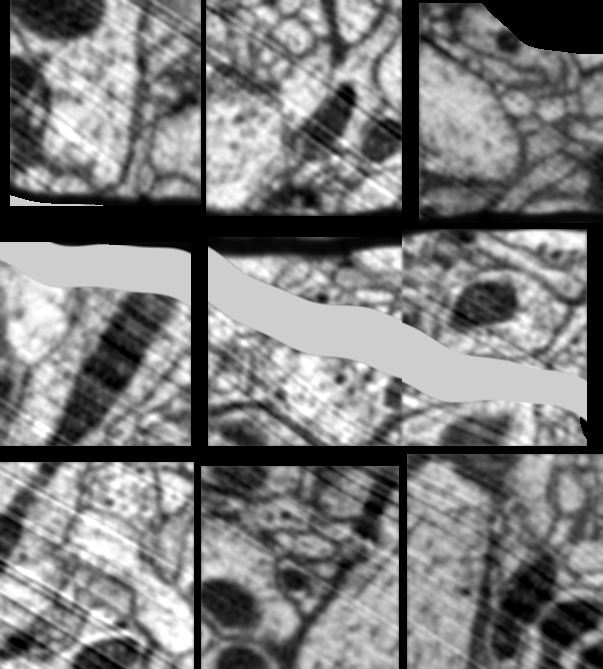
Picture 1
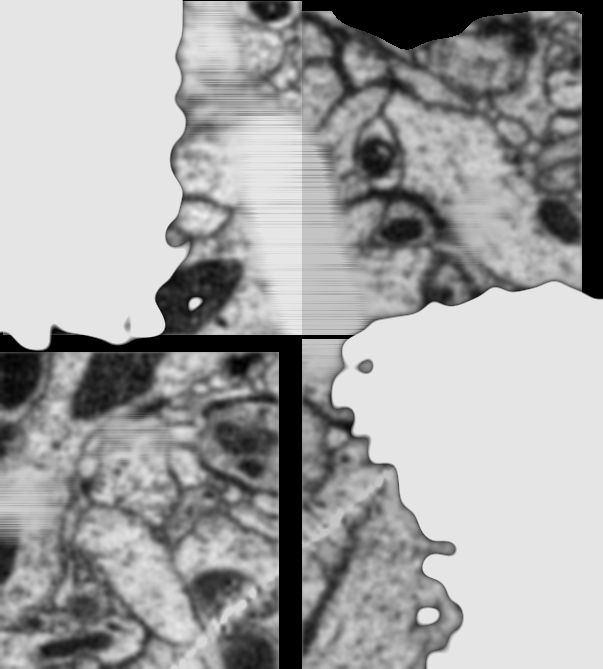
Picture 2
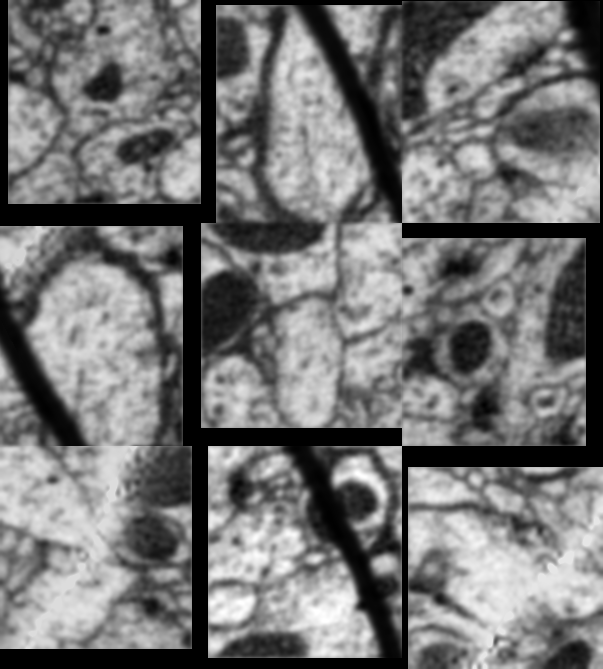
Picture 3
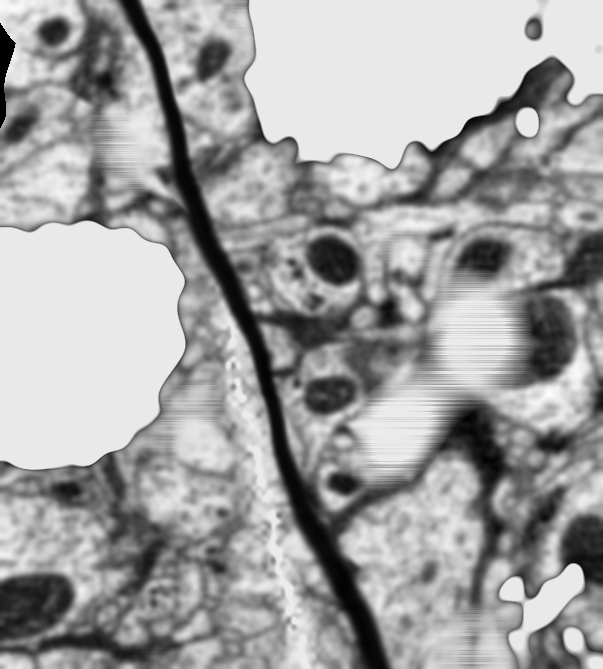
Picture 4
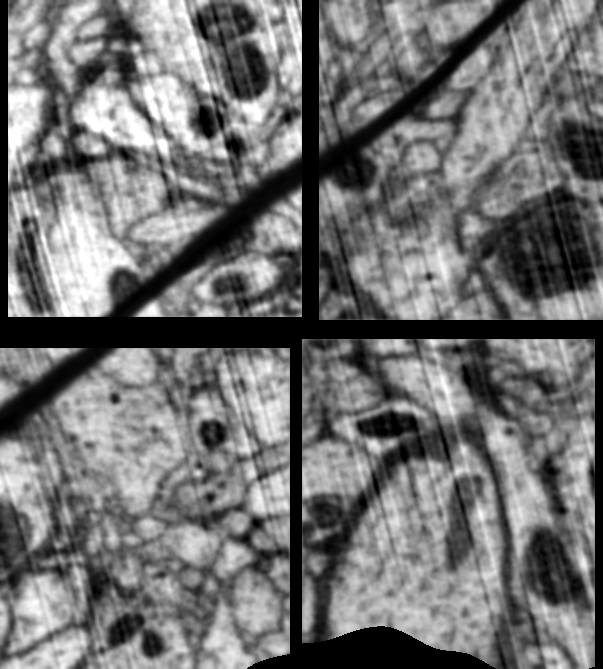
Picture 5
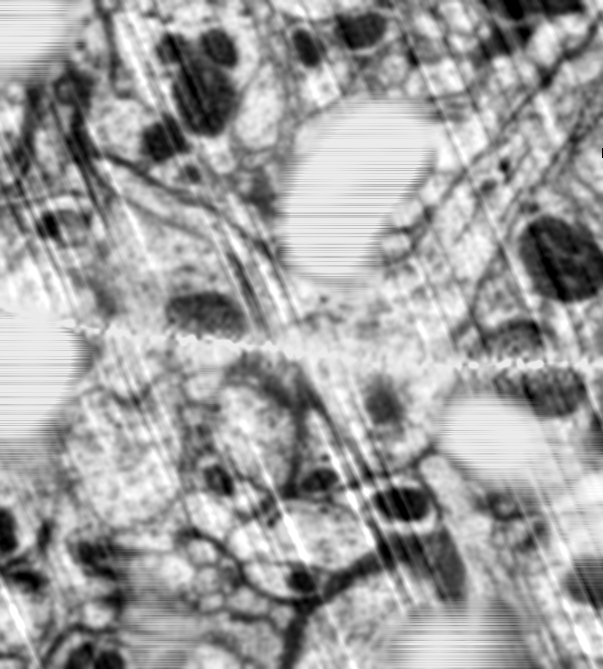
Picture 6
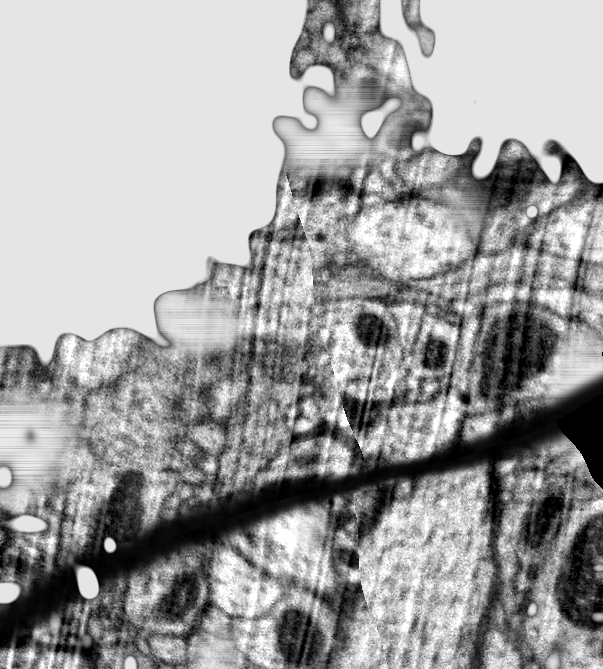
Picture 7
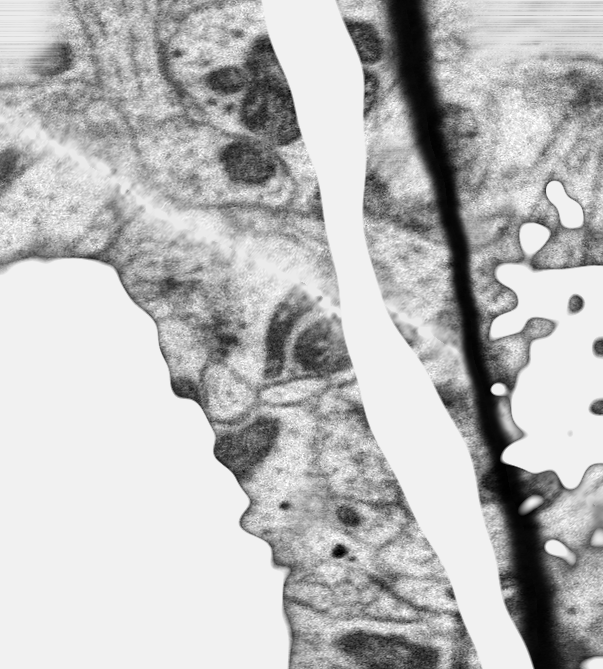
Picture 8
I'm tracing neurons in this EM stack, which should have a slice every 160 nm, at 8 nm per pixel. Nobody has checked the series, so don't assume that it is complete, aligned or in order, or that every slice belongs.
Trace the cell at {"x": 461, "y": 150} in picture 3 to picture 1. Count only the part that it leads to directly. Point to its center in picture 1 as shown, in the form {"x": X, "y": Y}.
{"x": 175, "y": 489}

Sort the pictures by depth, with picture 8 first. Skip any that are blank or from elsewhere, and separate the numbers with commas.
8, 6, 5, 4, 7, 1, 2, 3

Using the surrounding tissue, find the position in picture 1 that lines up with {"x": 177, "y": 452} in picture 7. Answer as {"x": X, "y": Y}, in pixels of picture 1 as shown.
{"x": 94, "y": 427}

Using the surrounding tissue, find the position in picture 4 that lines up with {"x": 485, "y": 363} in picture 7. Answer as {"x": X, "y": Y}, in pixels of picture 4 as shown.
{"x": 454, "y": 275}

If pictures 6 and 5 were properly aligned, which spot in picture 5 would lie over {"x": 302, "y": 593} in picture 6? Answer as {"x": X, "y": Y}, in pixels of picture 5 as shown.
{"x": 333, "y": 533}

